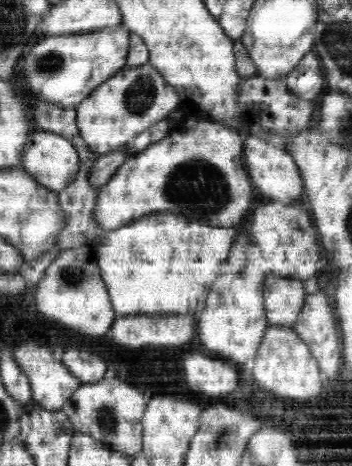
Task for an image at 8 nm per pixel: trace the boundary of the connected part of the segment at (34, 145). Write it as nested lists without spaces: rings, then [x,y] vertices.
[[[35,130],[28,135],[19,165],[37,180],[37,183],[51,191],[63,191],[77,175],[80,169],[80,155],[67,136],[57,135],[56,132]]]

